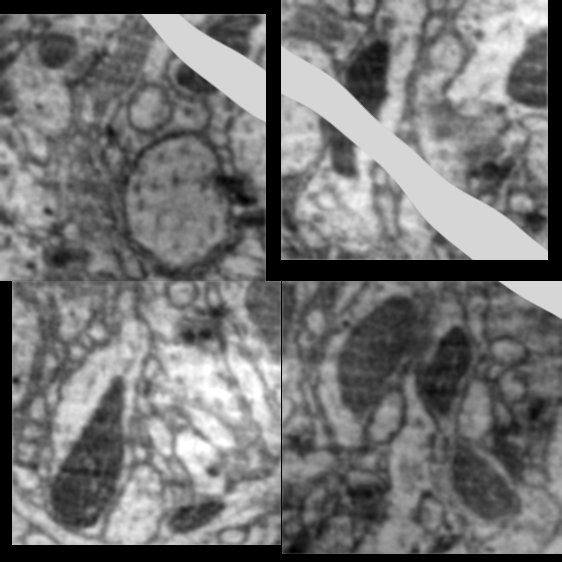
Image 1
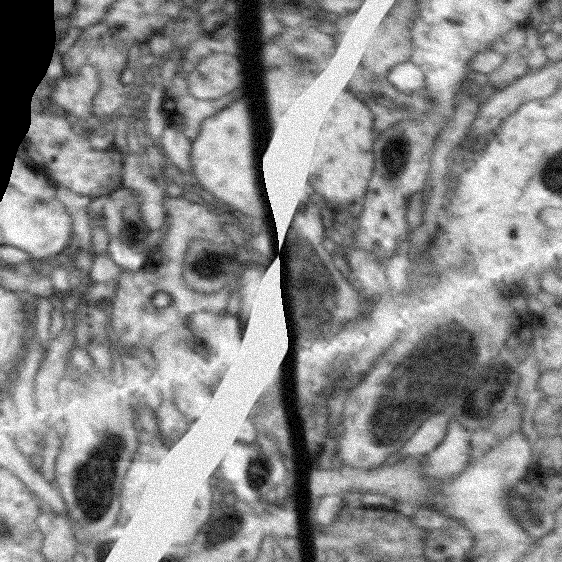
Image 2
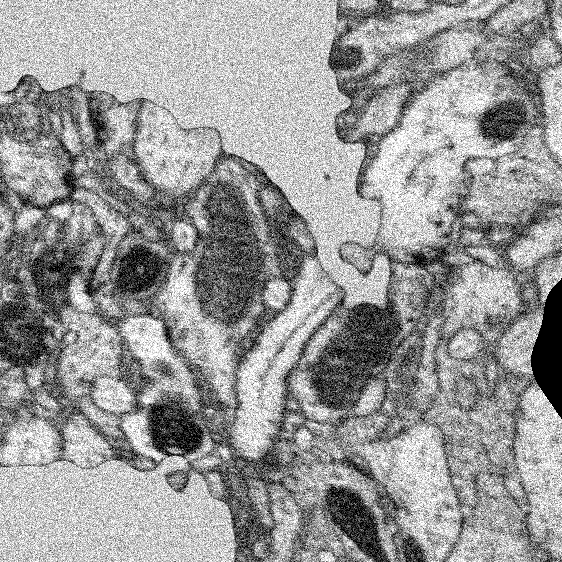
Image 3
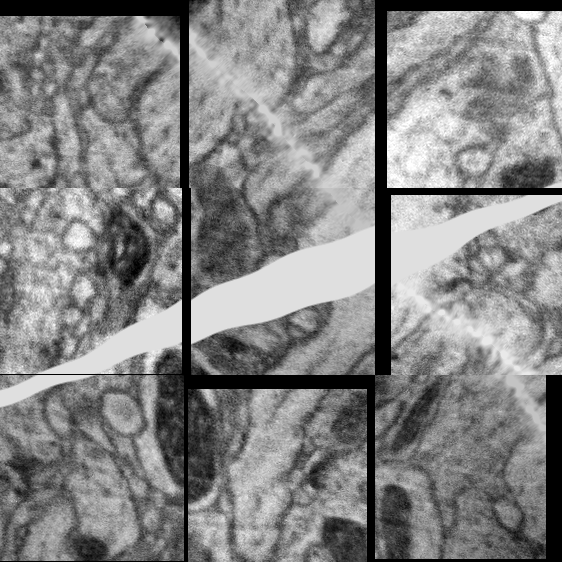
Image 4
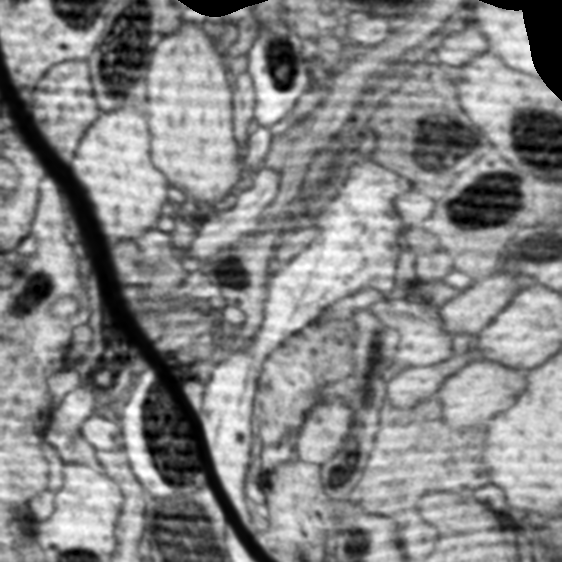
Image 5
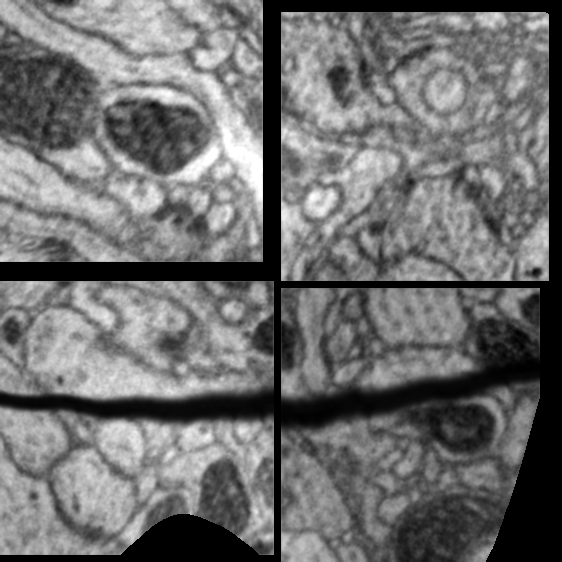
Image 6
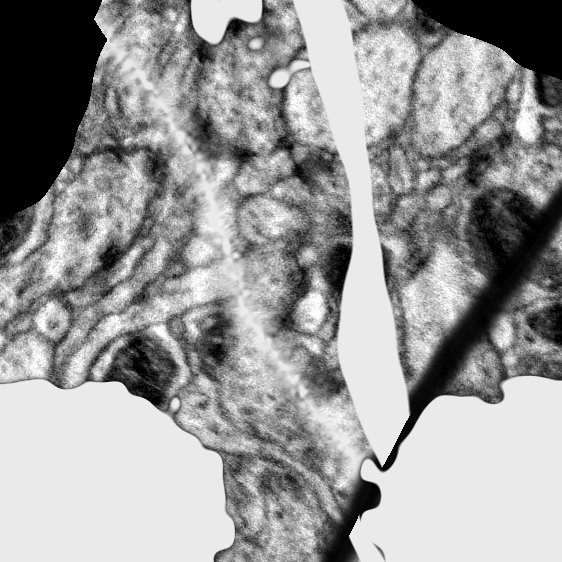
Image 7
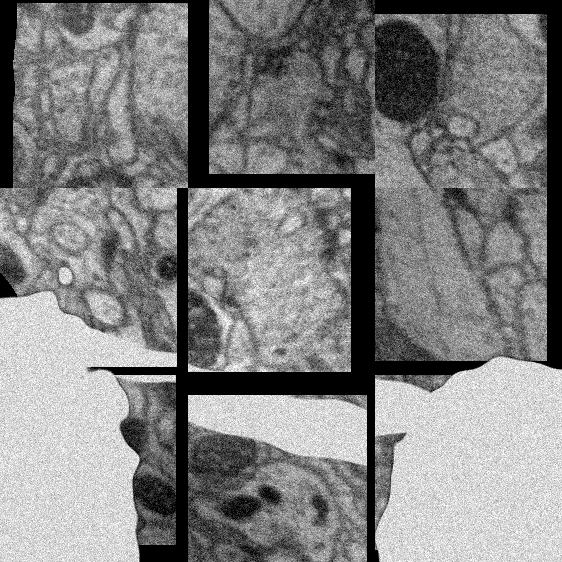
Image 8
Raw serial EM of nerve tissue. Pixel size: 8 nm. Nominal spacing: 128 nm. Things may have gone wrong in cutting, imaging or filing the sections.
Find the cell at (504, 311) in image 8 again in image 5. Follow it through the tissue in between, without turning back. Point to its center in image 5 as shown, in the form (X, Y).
(415, 385)

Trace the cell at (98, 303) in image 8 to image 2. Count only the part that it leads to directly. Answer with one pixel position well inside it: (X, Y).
(194, 401)

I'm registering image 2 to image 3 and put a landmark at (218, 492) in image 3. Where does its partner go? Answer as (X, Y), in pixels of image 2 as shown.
(282, 530)

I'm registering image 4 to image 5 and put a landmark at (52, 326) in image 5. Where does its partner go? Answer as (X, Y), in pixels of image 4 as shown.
(69, 259)

